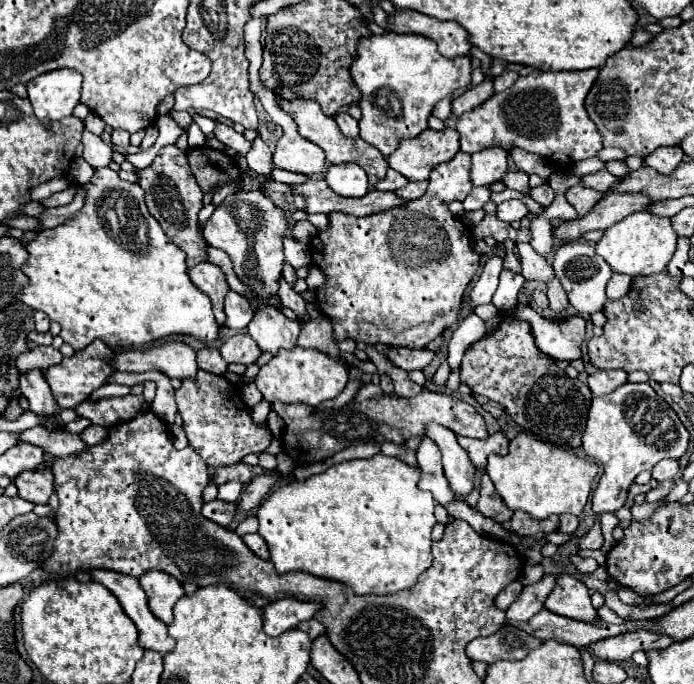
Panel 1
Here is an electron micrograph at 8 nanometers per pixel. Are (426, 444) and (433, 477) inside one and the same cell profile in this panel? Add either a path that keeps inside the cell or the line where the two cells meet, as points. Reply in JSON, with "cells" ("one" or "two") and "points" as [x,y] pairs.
{"cells":"one","points":[[435,477]]}

